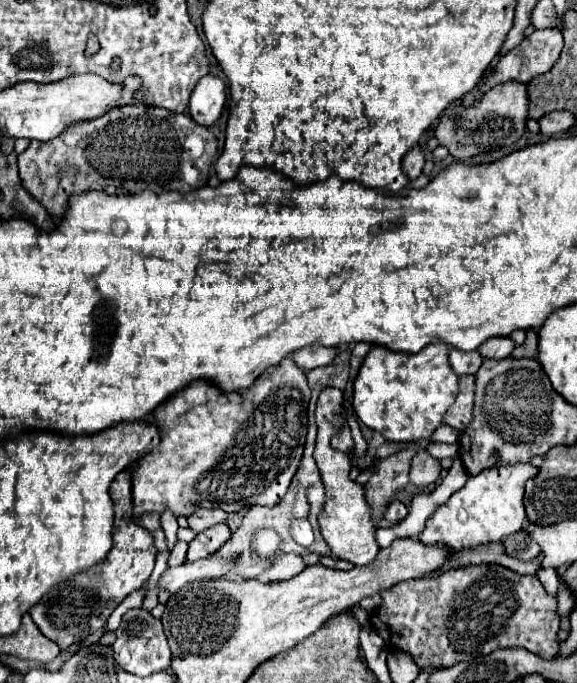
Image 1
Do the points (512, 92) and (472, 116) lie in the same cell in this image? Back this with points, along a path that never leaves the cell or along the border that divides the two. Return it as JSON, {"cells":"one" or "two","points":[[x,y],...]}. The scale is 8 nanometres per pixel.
{"cells":"one","points":[[495,107]]}

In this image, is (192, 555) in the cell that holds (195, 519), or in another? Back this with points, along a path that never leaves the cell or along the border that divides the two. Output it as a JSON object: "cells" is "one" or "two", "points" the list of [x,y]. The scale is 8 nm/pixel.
{"cells":"two","points":[[196,534],[202,533],[203,531],[205,531],[205,529],[210,529],[211,527],[214,527],[218,524],[227,524]]}

